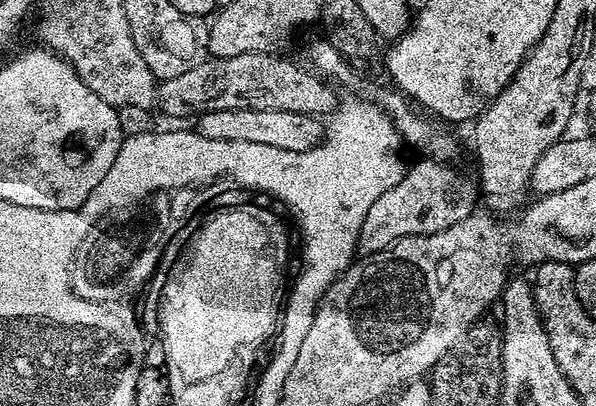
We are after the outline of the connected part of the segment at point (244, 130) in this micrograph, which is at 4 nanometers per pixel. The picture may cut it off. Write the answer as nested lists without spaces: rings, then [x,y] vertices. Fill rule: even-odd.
[[[218,109],[203,112],[198,122],[198,134],[210,141],[254,141],[254,145],[274,145],[274,149],[290,149],[290,153],[314,149],[323,140],[325,128],[315,115],[278,109]]]

